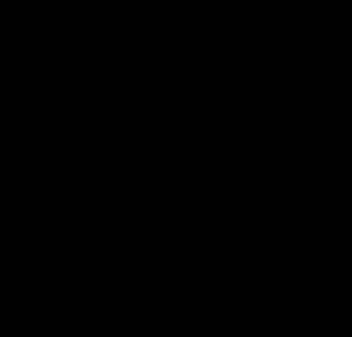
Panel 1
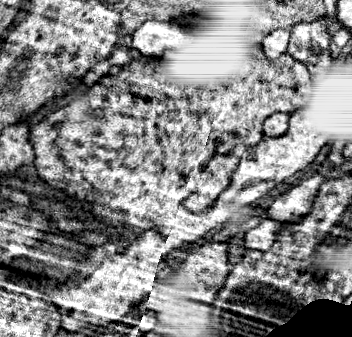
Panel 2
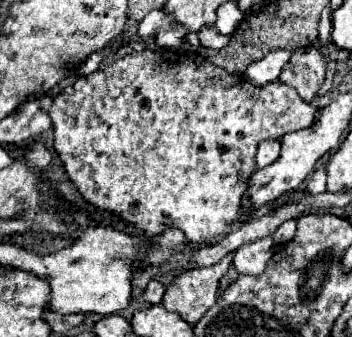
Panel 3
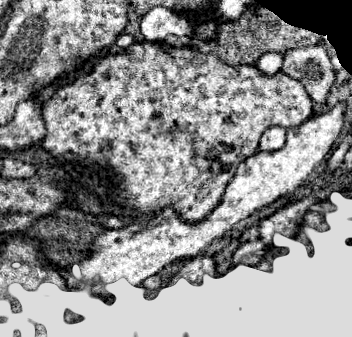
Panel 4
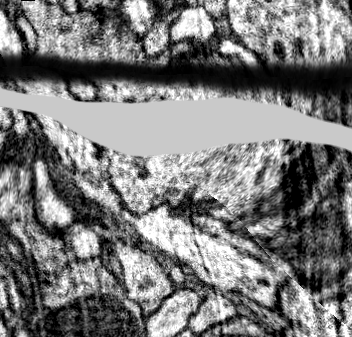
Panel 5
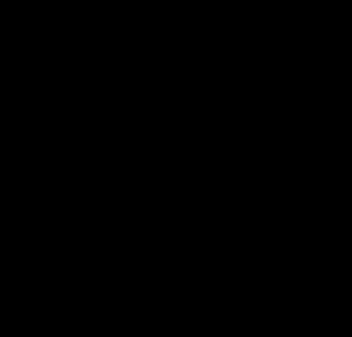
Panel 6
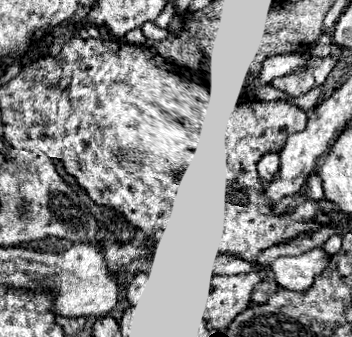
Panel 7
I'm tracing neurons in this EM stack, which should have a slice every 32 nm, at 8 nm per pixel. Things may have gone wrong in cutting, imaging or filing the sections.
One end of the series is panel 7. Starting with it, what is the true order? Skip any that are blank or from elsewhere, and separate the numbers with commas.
7, 3, 5, 2, 4

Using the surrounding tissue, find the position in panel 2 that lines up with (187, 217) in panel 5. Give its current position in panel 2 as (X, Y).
(123, 247)

